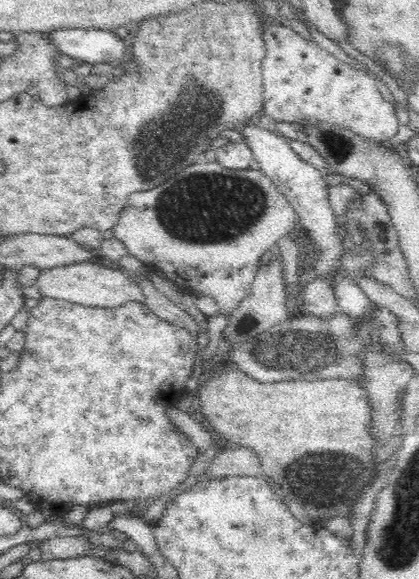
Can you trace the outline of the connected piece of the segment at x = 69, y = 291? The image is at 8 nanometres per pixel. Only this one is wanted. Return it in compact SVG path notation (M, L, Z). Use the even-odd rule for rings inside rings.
M94 260L43 269L35 280L43 298L73 302L81 306L97 308L120 308L128 303L146 305L147 298L141 287L133 281L125 270L108 268Z

